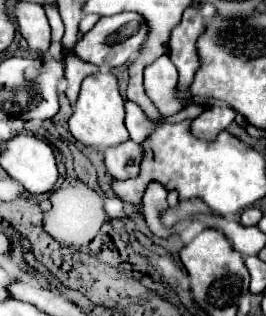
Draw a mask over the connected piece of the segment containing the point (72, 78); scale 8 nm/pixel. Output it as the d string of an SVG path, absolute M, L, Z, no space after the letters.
M66 55L65 57L65 78L66 78L66 97L70 101L70 105L76 103L78 99L78 89L80 89L80 83L86 75L94 73L96 71L96 65L88 65L84 61L80 61L78 57L74 55Z

